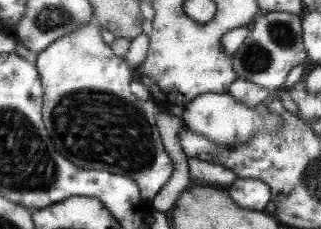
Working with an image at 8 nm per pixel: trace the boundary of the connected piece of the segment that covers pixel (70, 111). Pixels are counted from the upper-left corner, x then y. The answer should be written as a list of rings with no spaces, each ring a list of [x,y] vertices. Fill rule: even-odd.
[[[93,16],[75,30],[56,38],[40,51],[36,58],[36,70],[42,87],[41,119],[53,146],[61,156],[69,156],[77,168],[107,170],[113,174],[132,177],[139,186],[140,196],[147,201],[155,197],[161,186],[169,180],[173,163],[164,151],[155,117],[162,110],[153,100],[142,101],[129,92],[129,70],[122,58],[115,58],[101,42],[101,26]]]

